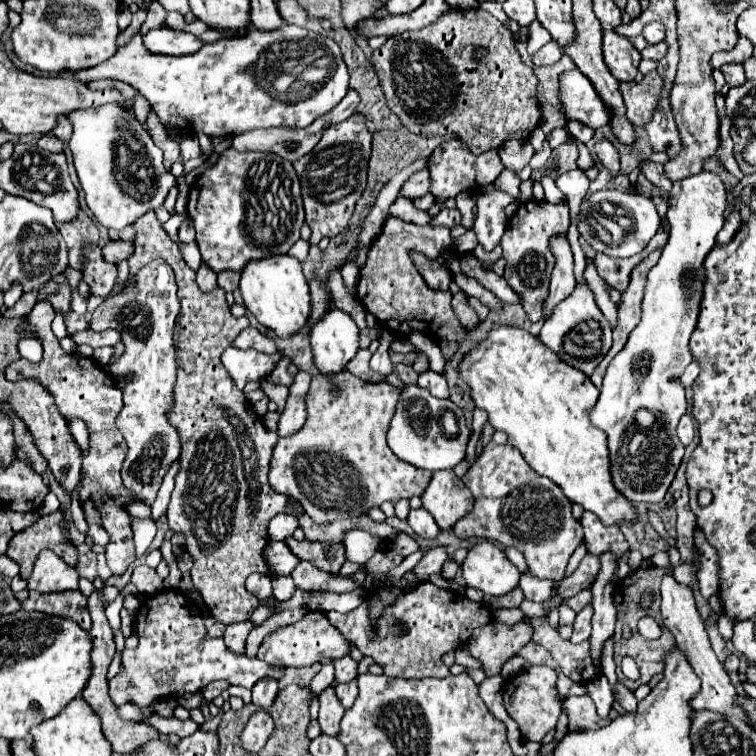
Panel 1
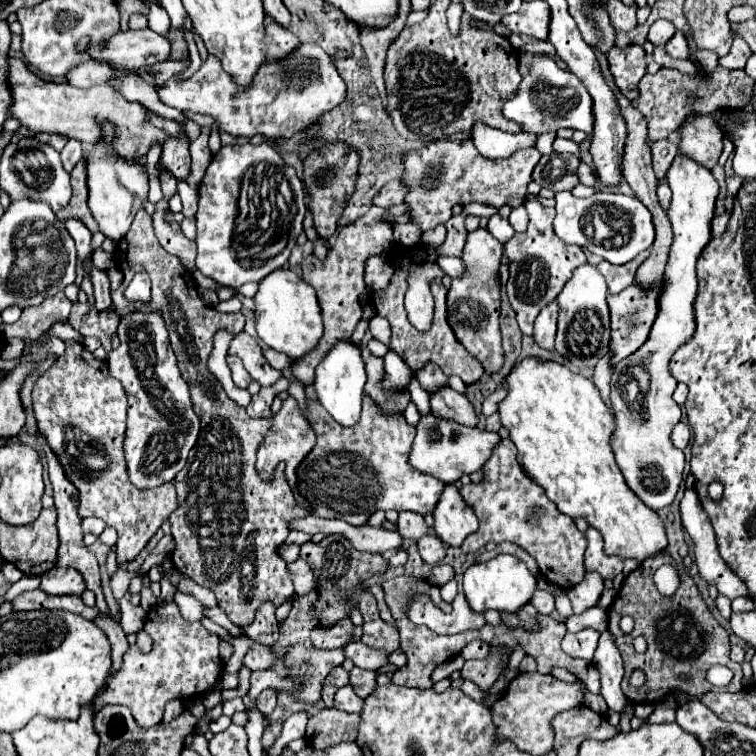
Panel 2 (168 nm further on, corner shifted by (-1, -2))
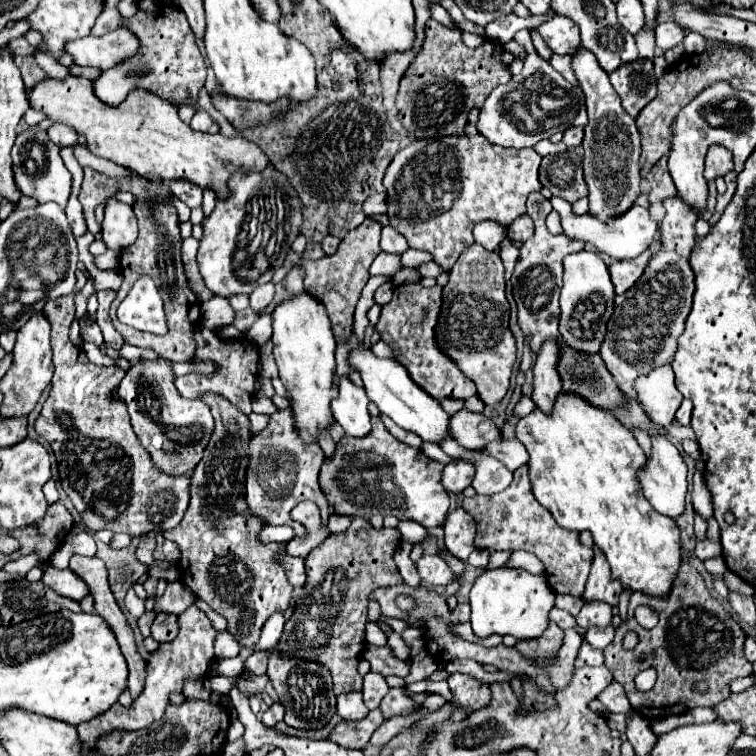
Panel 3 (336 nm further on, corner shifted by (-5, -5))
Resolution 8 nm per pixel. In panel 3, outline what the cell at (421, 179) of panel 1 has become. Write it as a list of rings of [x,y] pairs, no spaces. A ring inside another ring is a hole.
[[[374,194],[374,196],[368,196],[364,202],[362,202],[362,210],[366,214],[384,214],[386,212],[386,196],[384,194]]]

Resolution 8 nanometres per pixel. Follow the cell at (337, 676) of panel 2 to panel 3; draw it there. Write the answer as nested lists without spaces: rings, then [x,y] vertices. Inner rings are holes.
[[[354,518],[348,530],[340,534],[328,536],[318,548],[310,552],[306,558],[306,584],[300,604],[294,604],[292,616],[284,624],[284,634],[280,642],[270,650],[258,650],[246,660],[246,668],[252,674],[266,674],[270,654],[280,654],[284,658],[300,658],[308,662],[318,662],[326,666],[334,680],[334,694],[340,696],[342,692],[362,690],[362,676],[358,674],[358,660],[366,648],[366,612],[368,612],[368,594],[380,586],[394,586],[402,584],[402,576],[398,566],[392,560],[394,550],[400,546],[400,532],[396,528],[372,528],[372,524],[364,518]]]

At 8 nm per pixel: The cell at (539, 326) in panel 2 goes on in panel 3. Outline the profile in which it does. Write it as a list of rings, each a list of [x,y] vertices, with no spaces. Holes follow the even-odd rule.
[[[558,342],[544,344],[542,352],[536,358],[536,364],[532,368],[534,372],[534,388],[532,388],[532,400],[536,404],[538,410],[542,410],[544,414],[552,412],[554,400],[560,394],[560,376],[556,372],[556,364],[558,364]]]

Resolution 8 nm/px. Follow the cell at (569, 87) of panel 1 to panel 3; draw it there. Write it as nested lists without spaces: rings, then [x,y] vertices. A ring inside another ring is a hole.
[[[518,30],[514,34],[514,40],[522,44],[528,50],[528,56],[524,60],[524,70],[508,84],[502,84],[490,92],[484,106],[480,108],[478,116],[478,132],[496,146],[502,148],[532,148],[540,140],[550,138],[554,132],[564,132],[570,126],[584,126],[586,116],[586,104],[580,86],[572,86],[566,82],[550,62],[542,60],[534,52],[534,46],[530,44],[530,30]]]

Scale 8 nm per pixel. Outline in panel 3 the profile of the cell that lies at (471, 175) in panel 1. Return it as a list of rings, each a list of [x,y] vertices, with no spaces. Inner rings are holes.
[[[482,134],[414,140],[412,144],[396,152],[382,182],[386,188],[386,204],[388,204],[386,214],[390,218],[390,226],[396,228],[396,232],[408,240],[410,248],[432,254],[432,260],[444,272],[448,272],[454,266],[460,252],[466,246],[474,244],[472,230],[478,222],[494,220],[500,226],[508,226],[516,218],[526,214],[526,198],[532,192],[540,192],[542,188],[538,180],[540,160],[542,158],[534,148],[524,148],[524,150],[498,148],[492,146]]]

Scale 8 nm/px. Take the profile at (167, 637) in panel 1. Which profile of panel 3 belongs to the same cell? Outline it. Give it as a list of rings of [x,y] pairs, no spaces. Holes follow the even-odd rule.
[[[190,606],[188,610],[184,610],[184,614],[178,616],[180,618],[180,632],[172,642],[160,644],[160,648],[156,652],[152,652],[148,664],[146,664],[146,686],[142,690],[142,694],[134,700],[134,704],[130,708],[124,708],[120,704],[114,704],[114,708],[110,708],[110,712],[82,722],[76,726],[78,730],[78,738],[82,744],[82,752],[94,750],[96,740],[100,740],[102,736],[114,732],[114,730],[126,730],[126,732],[136,732],[146,728],[148,724],[160,720],[164,716],[164,710],[168,706],[168,696],[170,692],[180,692],[184,686],[184,678],[200,678],[206,676],[206,672],[210,670],[210,662],[214,660],[214,638],[216,638],[216,630],[212,628],[208,616],[196,608]]]

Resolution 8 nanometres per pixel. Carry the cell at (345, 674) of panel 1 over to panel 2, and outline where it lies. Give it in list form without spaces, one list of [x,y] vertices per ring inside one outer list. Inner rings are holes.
[[[354,667],[350,671],[350,685],[354,687],[356,695],[360,695],[364,699],[376,687],[376,673],[360,669],[360,667]]]

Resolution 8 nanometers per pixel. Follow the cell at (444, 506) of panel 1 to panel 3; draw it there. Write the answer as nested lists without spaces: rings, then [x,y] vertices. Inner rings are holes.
[[[456,508],[452,514],[448,514],[444,522],[444,540],[446,540],[448,552],[454,558],[466,562],[470,552],[476,548],[474,536],[476,536],[474,518],[468,512],[464,512],[462,508]]]

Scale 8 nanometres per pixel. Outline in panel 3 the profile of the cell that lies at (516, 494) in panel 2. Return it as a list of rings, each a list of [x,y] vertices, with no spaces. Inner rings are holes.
[[[522,466],[514,472],[514,482],[492,496],[474,496],[464,498],[462,508],[474,514],[478,532],[476,546],[486,550],[526,550],[538,556],[538,560],[546,566],[546,578],[556,594],[570,594],[580,598],[584,592],[584,584],[590,572],[590,564],[594,558],[594,550],[582,546],[578,540],[578,532],[570,532],[556,524],[556,520],[538,504],[532,494],[532,484],[528,478],[528,466]]]

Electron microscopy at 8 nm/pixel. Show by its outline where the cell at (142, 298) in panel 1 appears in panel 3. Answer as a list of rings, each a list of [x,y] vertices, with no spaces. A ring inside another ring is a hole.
[[[138,360],[128,370],[118,388],[120,398],[128,406],[132,428],[142,446],[150,452],[156,468],[178,476],[192,472],[202,460],[202,452],[214,432],[214,418],[202,400],[186,400],[174,388],[174,374],[168,360]]]

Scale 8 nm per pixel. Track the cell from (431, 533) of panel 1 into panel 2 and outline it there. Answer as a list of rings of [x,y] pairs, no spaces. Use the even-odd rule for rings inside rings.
[[[424,535],[418,539],[418,551],[428,565],[438,565],[446,555],[446,545],[436,535]]]

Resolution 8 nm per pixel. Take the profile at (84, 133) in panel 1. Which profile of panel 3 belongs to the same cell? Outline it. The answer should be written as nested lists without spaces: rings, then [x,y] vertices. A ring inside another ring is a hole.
[[[110,200],[104,212],[102,222],[102,240],[110,250],[124,250],[132,246],[138,238],[138,226],[136,216],[132,212],[132,206],[126,206],[118,200]]]

